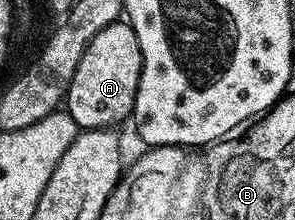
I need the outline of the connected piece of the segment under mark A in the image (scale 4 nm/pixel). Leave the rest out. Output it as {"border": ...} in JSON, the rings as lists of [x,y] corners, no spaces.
{"border":[[[120,20],[101,28],[101,32],[89,40],[81,56],[81,64],[77,64],[77,72],[73,72],[73,80],[67,89],[65,112],[73,116],[80,131],[118,127],[118,122],[132,117],[142,67],[141,44],[137,44],[130,22]]]}

